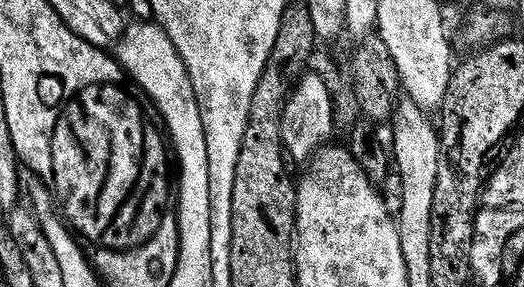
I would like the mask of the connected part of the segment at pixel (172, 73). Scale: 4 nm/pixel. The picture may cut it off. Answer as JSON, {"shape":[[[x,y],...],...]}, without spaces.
{"shape":[[[149,21],[142,25],[130,24],[122,32],[117,45],[121,46],[115,50],[115,56],[138,87],[155,99],[159,111],[163,111],[165,127],[171,131],[171,149],[173,145],[177,152],[177,165],[181,168],[181,190],[178,188],[175,193],[178,217],[212,217],[207,140],[203,131],[201,108],[195,99],[195,87],[175,43],[160,25]]]}

